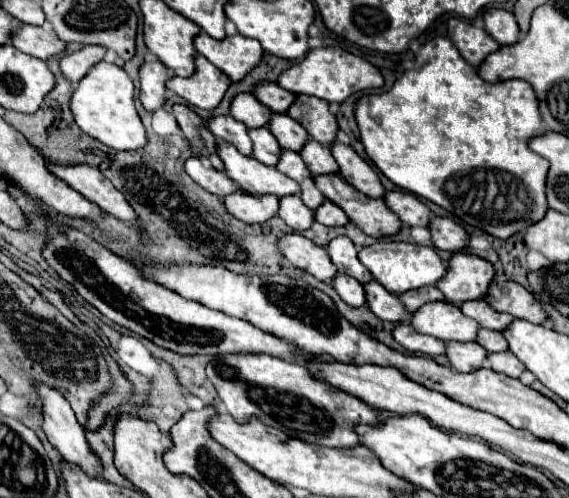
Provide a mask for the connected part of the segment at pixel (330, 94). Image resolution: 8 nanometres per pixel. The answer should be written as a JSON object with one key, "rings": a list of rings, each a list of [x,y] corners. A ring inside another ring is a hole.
{"rings":[[[325,46],[325,48],[311,48],[301,62],[283,70],[277,78],[277,84],[293,94],[317,96],[317,98],[323,98],[327,102],[341,104],[353,92],[363,92],[367,88],[381,88],[383,76],[365,58],[355,56],[339,46]]]}

